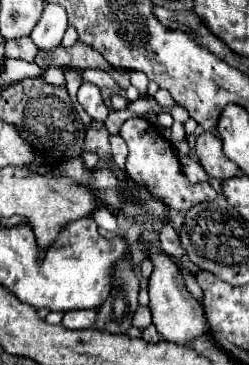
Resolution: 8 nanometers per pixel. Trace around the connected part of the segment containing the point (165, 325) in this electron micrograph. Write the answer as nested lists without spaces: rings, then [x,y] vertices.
[[[147,248],[149,258],[153,260],[153,274],[149,278],[149,308],[153,314],[153,326],[157,328],[159,336],[173,344],[189,344],[191,340],[209,332],[209,322],[205,318],[201,302],[185,288],[183,278],[179,274],[177,264],[157,248]]]

